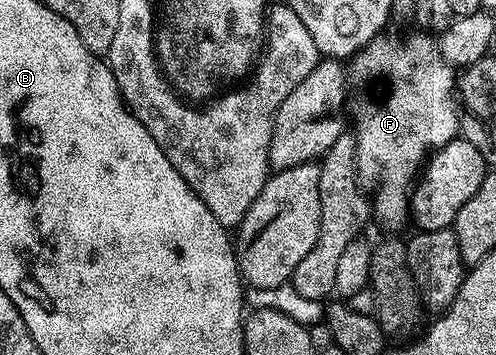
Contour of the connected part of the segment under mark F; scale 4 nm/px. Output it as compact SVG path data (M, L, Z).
M416 31L412 38L405 45L395 45L392 41L387 41L384 35L379 35L373 38L368 45L364 46L358 53L351 58L350 77L356 81L377 81L380 86L376 89L376 94L365 103L360 109L360 114L356 117L356 129L354 128L354 136L356 139L356 172L359 180L363 182L369 190L376 189L376 198L373 196L370 201L370 209L380 220L380 225L384 229L389 229L388 233L392 235L399 234L399 229L404 224L409 224L410 221L410 194L414 182L417 180L418 174L421 172L422 166L427 162L429 156L442 148L446 143L457 140L460 129L460 109L456 106L456 97L452 92L456 89L456 77L453 66L449 65L443 55L440 53L440 43L435 36L429 35L427 32Z

